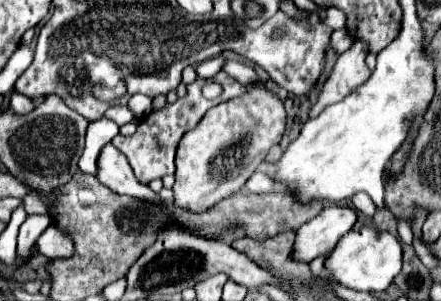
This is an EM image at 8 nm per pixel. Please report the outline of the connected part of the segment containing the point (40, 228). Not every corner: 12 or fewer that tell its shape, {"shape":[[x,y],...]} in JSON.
{"shape":[[29,215],[19,227],[17,255],[29,265],[35,239],[51,225],[49,215]]}

